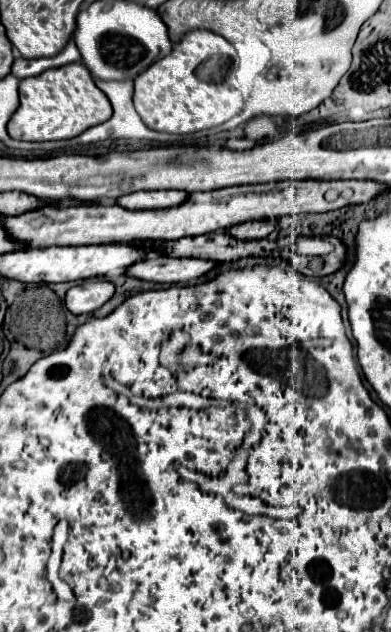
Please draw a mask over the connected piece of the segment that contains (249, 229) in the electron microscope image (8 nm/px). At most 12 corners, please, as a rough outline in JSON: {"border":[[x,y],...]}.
{"border":[[253,220],[231,226],[237,240],[263,240],[279,226],[271,220]]}

